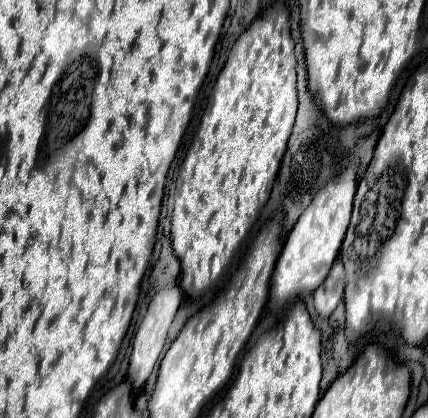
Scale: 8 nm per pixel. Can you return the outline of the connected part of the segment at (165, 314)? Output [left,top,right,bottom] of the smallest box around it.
[128,285,182,389]

